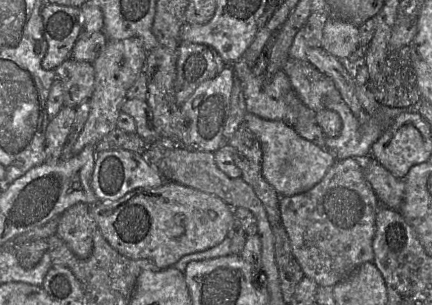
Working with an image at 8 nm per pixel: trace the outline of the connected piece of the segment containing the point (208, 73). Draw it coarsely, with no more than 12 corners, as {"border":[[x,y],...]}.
{"border":[[181,42],[175,98],[179,106],[226,67],[204,44]]}

